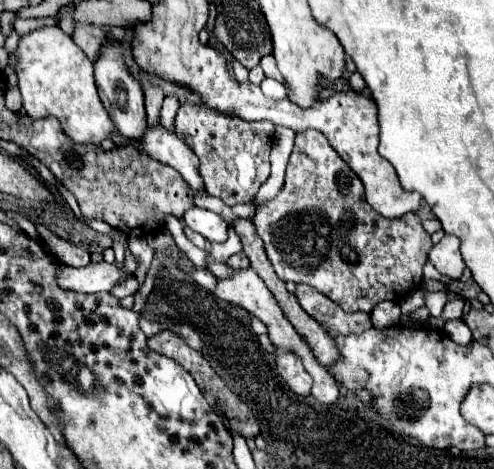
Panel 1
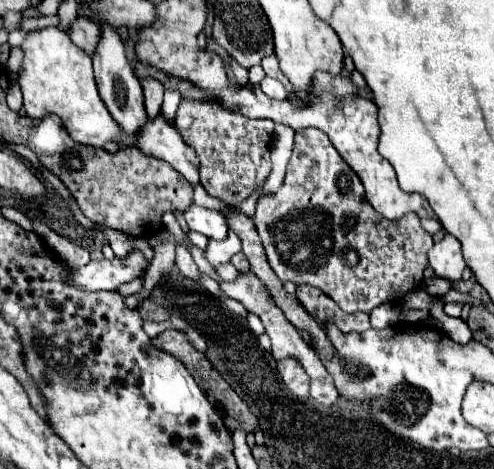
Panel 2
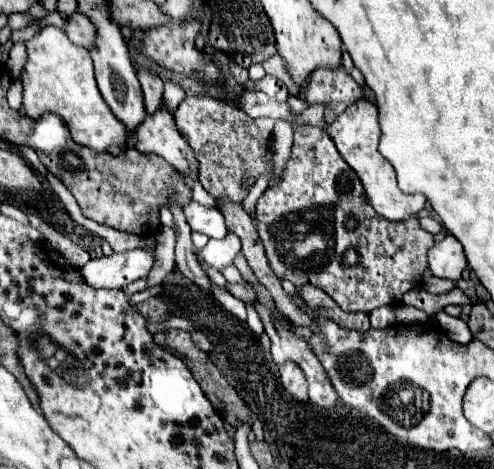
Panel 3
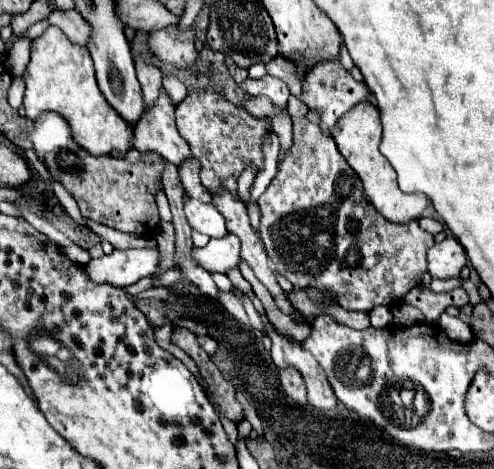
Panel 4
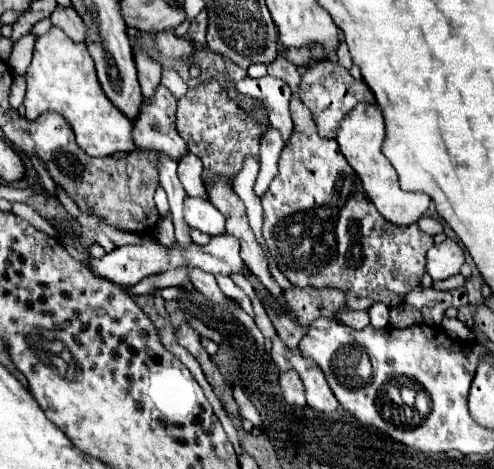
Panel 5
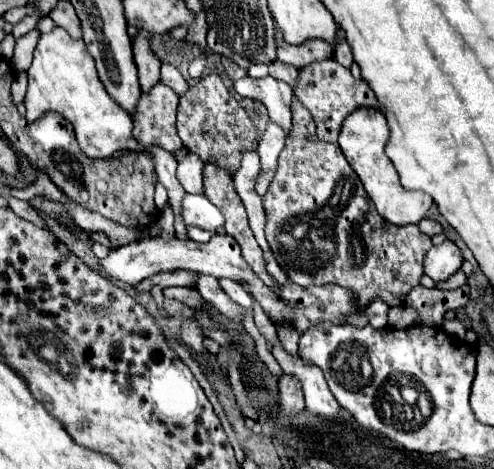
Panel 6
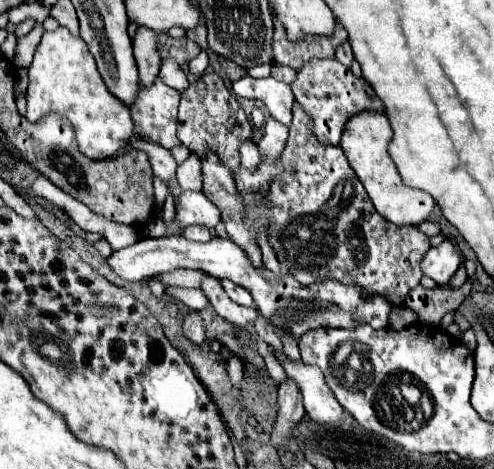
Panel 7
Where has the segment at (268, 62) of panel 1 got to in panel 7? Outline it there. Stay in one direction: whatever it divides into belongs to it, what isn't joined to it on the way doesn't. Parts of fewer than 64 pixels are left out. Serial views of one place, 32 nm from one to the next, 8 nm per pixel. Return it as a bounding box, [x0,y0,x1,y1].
[272,64,296,84]

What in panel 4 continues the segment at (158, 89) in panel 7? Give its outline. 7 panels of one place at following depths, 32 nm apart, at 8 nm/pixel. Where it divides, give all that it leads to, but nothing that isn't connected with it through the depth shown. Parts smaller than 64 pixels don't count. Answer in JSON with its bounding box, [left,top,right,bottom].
[134,88,192,166]

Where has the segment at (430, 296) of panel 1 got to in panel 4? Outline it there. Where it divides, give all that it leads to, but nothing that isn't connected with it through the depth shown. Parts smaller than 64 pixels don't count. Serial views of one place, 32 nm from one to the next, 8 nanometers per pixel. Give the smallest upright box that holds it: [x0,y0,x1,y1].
[440,314,474,344]

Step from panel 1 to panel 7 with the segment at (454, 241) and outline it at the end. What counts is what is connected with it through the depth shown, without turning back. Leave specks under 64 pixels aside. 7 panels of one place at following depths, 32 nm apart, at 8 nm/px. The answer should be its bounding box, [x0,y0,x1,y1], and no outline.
[420,240,460,286]

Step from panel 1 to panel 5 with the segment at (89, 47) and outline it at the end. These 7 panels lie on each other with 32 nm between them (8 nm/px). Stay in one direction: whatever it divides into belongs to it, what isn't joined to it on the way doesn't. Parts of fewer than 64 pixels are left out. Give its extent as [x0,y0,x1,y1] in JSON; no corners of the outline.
[50,6,84,40]

